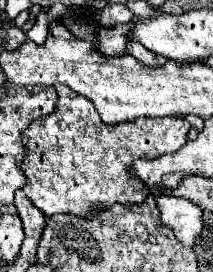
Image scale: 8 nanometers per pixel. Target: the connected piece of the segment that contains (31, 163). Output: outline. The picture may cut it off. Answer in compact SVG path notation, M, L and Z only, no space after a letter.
M58 84L58 106L50 116L34 120L24 132L22 142L26 144L26 158L22 170L28 178L24 184L26 196L38 206L48 218L54 214L74 214L74 216L88 216L92 208L108 210L114 204L134 206L142 204L150 196L134 176L130 176L130 164L134 158L158 158L162 154L172 154L186 144L186 134L190 130L190 122L180 116L164 116L164 118L138 118L134 122L124 124L104 124L90 100L70 92L70 88Z

